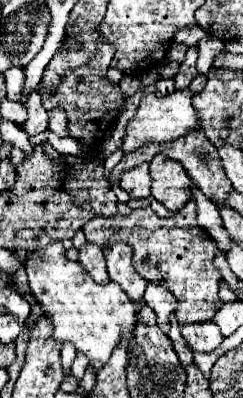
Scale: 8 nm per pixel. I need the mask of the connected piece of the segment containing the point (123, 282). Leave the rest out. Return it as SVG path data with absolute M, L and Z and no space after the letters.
M114 243L108 247L102 247L104 257L106 257L106 267L108 267L108 275L110 281L118 283L132 301L140 303L140 299L144 297L144 287L146 281L134 271L130 259L132 259L132 247L124 245L124 243Z

